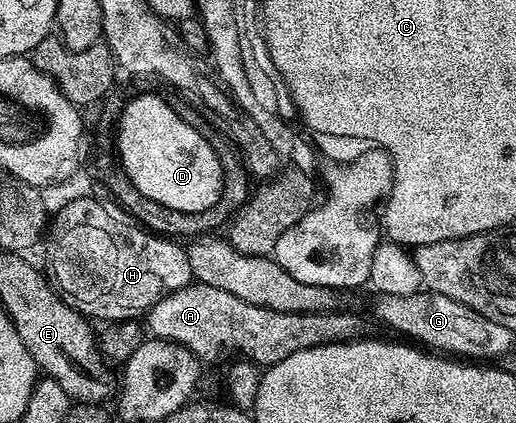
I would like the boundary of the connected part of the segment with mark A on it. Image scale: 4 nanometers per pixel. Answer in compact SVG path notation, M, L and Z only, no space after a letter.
M191 281L179 291L168 293L156 305L152 305L144 316L144 327L155 339L167 339L184 345L200 361L214 359L221 351L235 347L243 351L247 360L265 369L284 361L300 349L312 349L316 345L350 343L353 339L368 339L375 334L373 318L365 319L354 311L339 309L328 313L280 313L240 301L216 285L204 285Z

